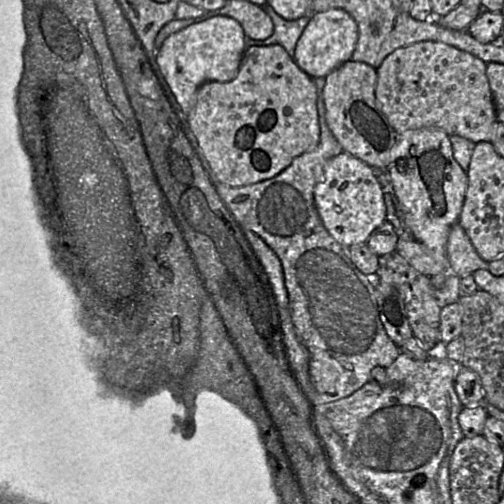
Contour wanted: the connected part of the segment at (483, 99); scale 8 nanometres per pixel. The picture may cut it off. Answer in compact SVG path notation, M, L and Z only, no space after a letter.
M423 41L390 53L376 73L376 104L398 135L408 130L436 127L449 136L458 135L475 144L493 140L498 121L486 76L486 63L480 59L443 42Z

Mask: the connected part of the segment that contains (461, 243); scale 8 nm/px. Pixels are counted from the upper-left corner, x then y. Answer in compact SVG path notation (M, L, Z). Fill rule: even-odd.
M458 222L451 227L446 251L450 273L458 277L472 275L477 270L488 269L489 263L480 258L469 237Z

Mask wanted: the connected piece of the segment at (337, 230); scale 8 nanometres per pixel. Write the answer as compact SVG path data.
M340 153L325 166L324 177L314 189L314 202L329 234L343 247L366 244L370 234L386 221L384 192L375 170L360 159Z

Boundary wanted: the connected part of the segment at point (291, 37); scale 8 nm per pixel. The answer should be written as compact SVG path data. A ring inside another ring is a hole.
M266 3L261 7L270 16L274 25L274 32L266 40L252 40L246 37L246 49L248 47L280 45L293 57L297 42L312 15L287 20L276 13L269 4Z

